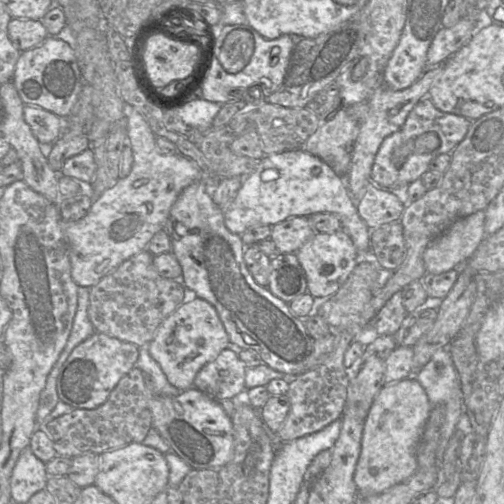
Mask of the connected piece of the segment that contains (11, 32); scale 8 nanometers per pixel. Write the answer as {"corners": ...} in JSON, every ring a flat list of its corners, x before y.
{"corners":[[12,18,8,24,8,37,15,48,23,52,40,45,49,34,40,20]]}

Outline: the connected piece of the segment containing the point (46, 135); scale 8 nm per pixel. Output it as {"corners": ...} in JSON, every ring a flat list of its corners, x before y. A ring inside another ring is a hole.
{"corners":[[24,104,24,119,39,143,50,147,63,133,63,118,37,105]]}

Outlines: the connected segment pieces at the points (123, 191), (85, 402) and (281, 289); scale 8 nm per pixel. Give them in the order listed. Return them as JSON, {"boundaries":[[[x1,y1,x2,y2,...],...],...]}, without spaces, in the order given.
{"boundaries":[[[127,107,126,126,128,144,133,152,133,164,128,176,119,178,114,186,100,197,95,197,85,217,77,221,63,221,63,231,68,245,71,276,80,287,95,286,104,276,114,271,125,260,147,249,153,235,165,229,171,207,180,193,190,184,204,178,203,171,180,153,164,155,156,145,156,135,145,118,133,107]],[[95,332,74,348,62,366,57,378,59,399,74,409,96,409,108,399,121,378,135,367,139,351,132,343]],[[295,253,270,258,271,272,267,288,272,294,290,303,308,291,305,272]]]}

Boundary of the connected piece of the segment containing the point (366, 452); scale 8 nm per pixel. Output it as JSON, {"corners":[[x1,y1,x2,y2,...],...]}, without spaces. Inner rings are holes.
{"corners":[[415,377,383,385,364,420,361,452,354,473,358,493,382,493,415,473,417,447,430,411,428,396]]}

